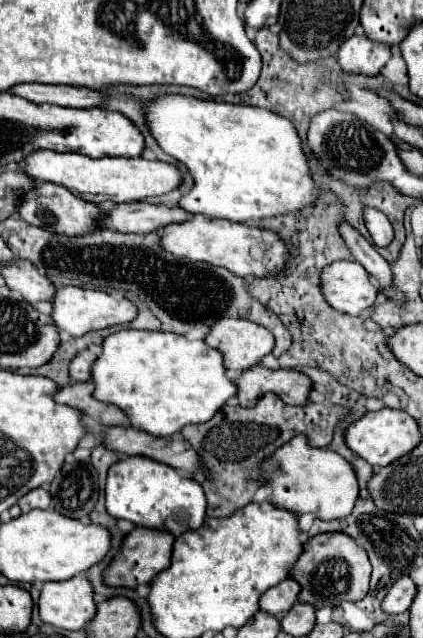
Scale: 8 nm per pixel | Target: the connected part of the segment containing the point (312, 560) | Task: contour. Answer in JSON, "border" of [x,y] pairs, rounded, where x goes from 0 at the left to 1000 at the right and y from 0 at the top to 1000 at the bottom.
{"border":[[[811,834],[749,837],[721,850],[712,875],[688,893],[688,906],[712,915],[707,940],[749,953],[801,950],[806,944],[844,944],[872,928],[877,884],[863,862]]]}

